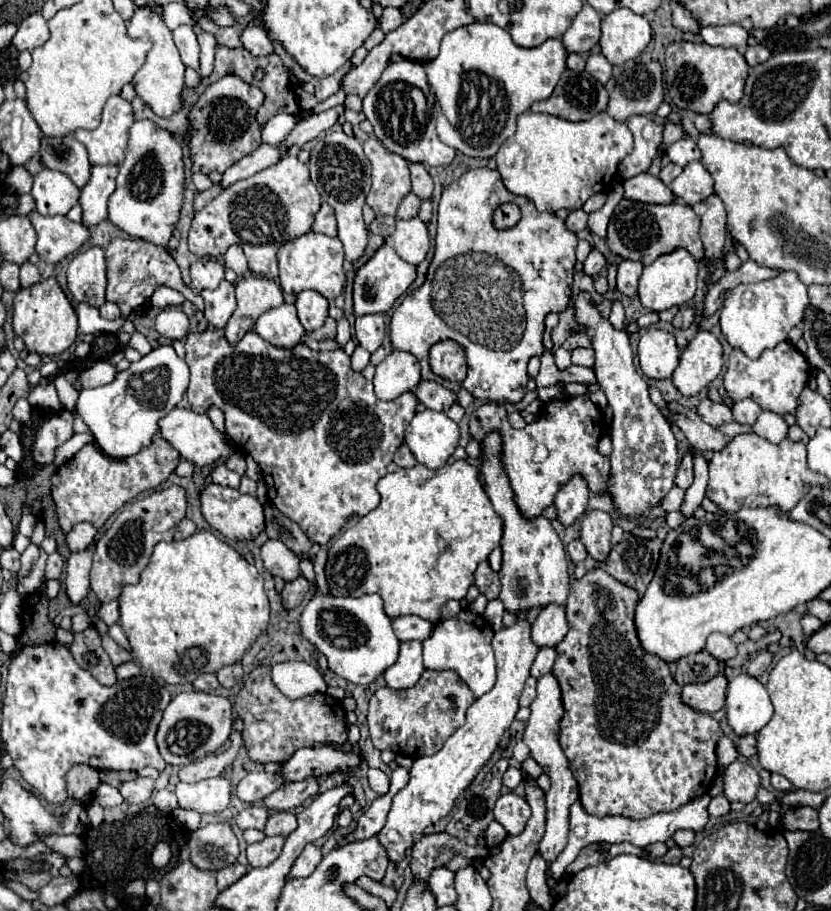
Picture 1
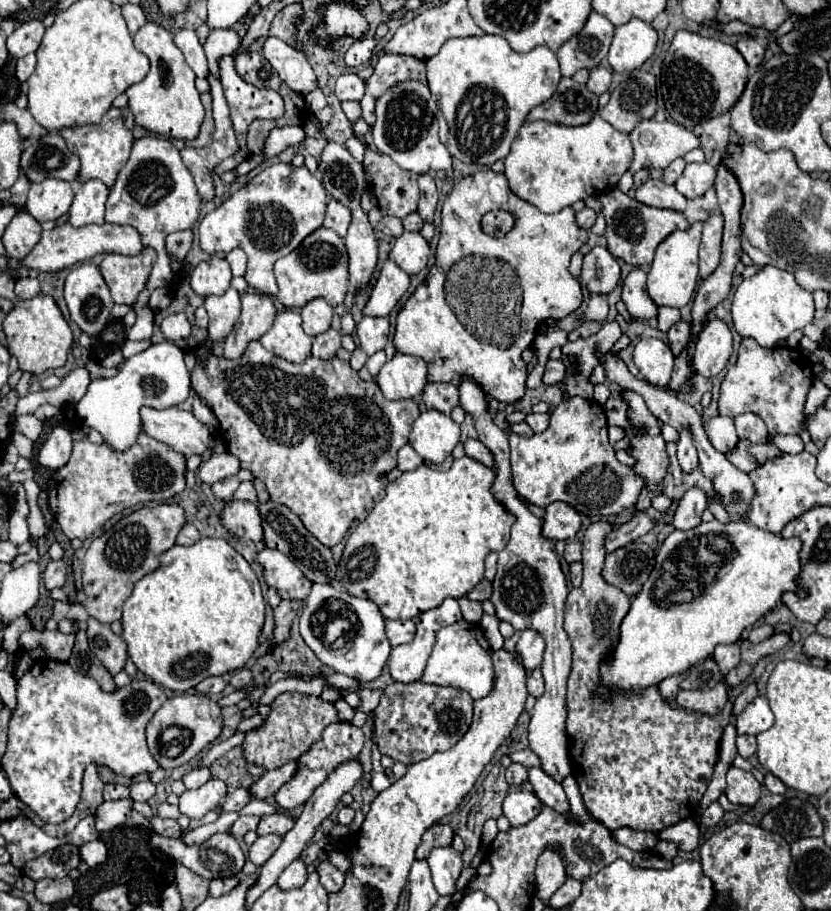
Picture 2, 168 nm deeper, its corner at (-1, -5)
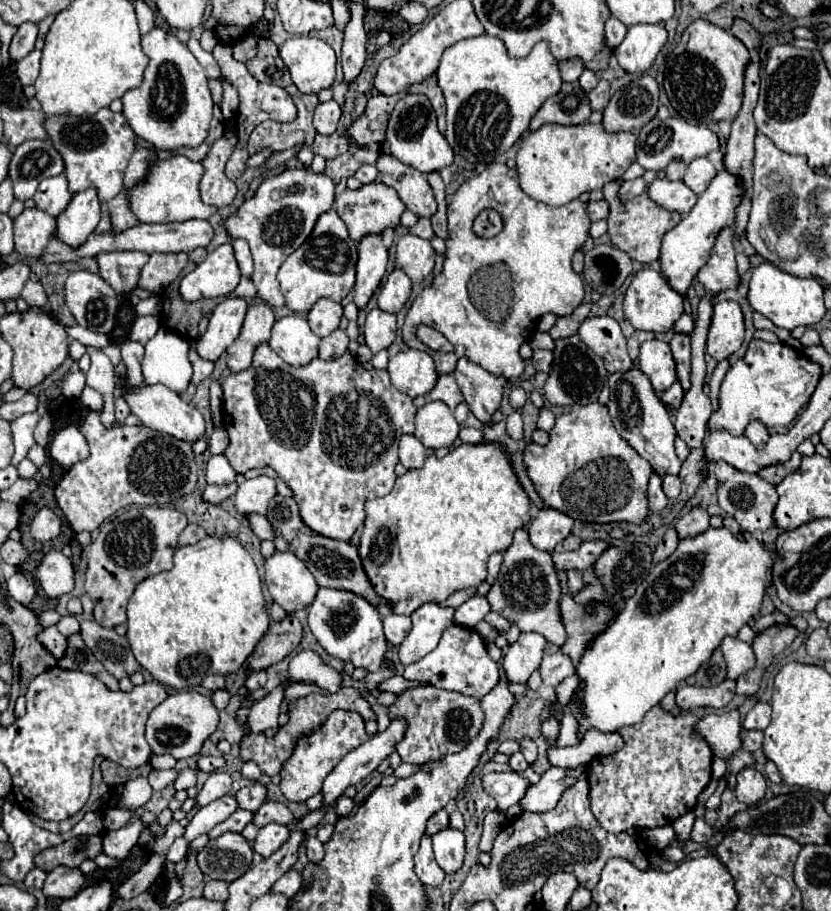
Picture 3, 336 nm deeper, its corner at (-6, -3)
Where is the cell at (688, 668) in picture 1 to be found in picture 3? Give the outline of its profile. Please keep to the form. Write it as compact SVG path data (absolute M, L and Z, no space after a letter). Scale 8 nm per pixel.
M716 649L712 657L692 677L686 679L686 683L696 687L714 687L714 685L720 685L724 679L726 679L726 663L724 663L722 651Z

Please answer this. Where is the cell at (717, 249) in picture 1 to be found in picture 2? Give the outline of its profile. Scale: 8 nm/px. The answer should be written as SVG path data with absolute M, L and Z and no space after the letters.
M709 213L703 227L703 241L699 249L699 277L707 279L719 265L721 255L721 235L723 235L723 215Z

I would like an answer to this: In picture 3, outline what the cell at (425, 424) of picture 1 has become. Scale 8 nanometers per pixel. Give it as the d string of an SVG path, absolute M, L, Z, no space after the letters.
M428 401L416 413L416 431L414 437L426 449L450 447L460 433L460 425L454 419L452 411L440 401Z

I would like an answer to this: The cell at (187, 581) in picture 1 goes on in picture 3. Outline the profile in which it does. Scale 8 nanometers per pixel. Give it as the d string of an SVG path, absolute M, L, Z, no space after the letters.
M206 537L196 545L178 547L174 567L140 581L128 601L128 641L136 661L156 681L174 689L200 685L204 675L228 675L238 671L252 655L268 629L266 601L260 575L250 553L232 537Z

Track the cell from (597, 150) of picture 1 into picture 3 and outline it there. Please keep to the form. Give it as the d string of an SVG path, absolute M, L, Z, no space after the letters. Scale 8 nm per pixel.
M546 123L536 131L530 131L516 153L516 171L520 177L520 189L536 201L558 207L572 199L578 199L584 191L594 191L604 187L608 181L616 181L624 171L636 161L636 135L634 133L608 133L602 123L582 123L582 125L556 125Z

